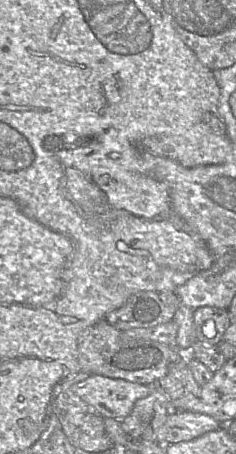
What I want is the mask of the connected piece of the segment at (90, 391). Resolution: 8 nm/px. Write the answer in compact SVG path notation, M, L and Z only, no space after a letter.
M90 375L75 386L74 392L101 417L122 420L132 411L135 402L147 397L151 390L151 385Z

